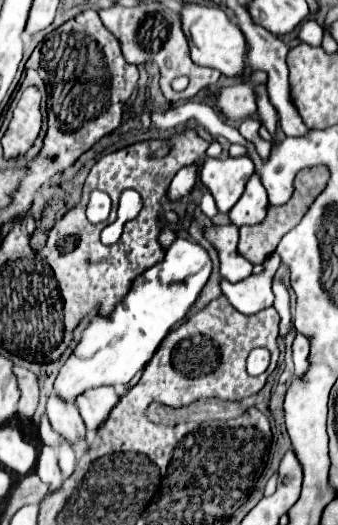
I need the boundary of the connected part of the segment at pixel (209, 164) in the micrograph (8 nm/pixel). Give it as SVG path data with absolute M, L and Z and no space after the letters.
M249 156L241 158L205 158L201 168L201 182L215 196L219 212L229 212L237 198L243 194L247 180L253 174L253 162Z

